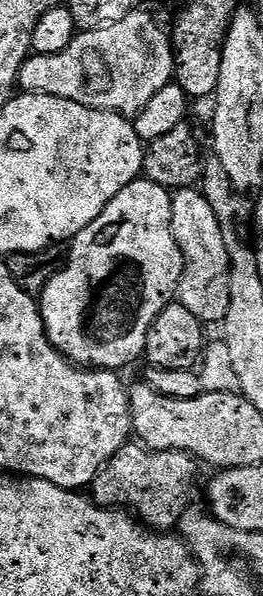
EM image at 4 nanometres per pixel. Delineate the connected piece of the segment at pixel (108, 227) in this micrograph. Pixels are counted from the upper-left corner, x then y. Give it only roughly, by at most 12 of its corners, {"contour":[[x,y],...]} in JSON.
{"contour":[[139,176],[39,295],[64,358],[144,355],[185,257],[173,194]]}

